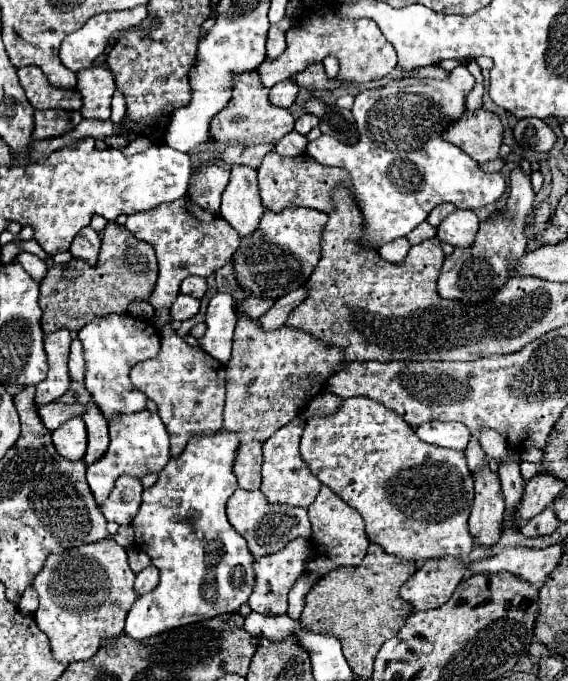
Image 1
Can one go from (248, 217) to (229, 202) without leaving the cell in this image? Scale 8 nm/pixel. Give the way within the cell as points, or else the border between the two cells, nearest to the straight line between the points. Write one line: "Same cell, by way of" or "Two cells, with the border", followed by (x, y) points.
Same cell, by way of (236, 210)

